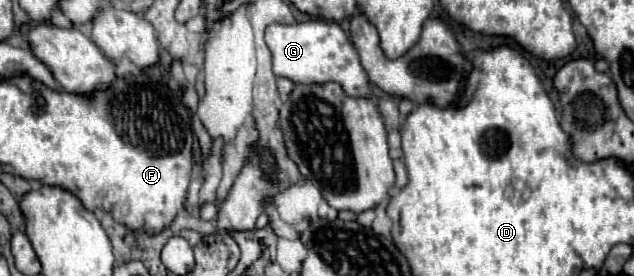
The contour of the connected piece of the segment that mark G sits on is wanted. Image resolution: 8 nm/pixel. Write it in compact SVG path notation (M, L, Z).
M311 18L295 24L269 24L265 28L265 42L273 56L275 76L303 84L309 84L311 80L319 84L331 80L341 84L347 96L371 96L367 74L359 64L359 56L337 22Z

